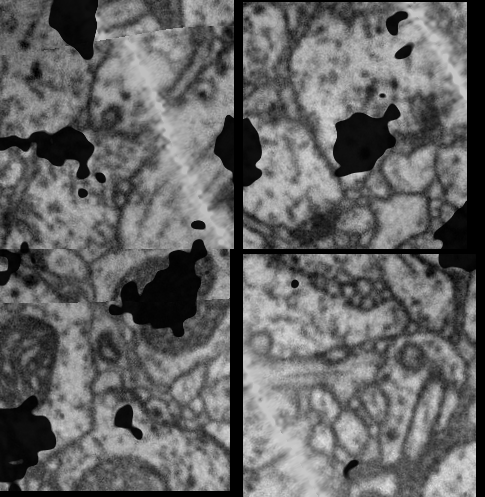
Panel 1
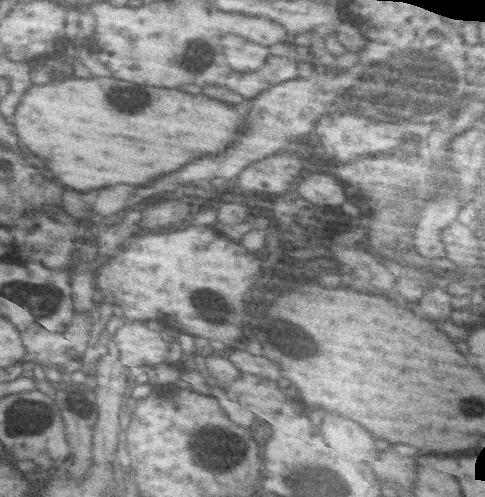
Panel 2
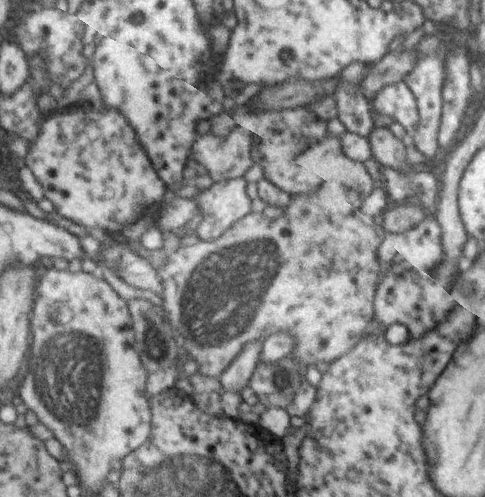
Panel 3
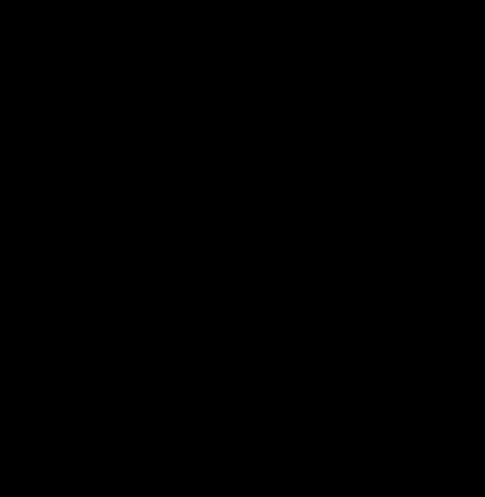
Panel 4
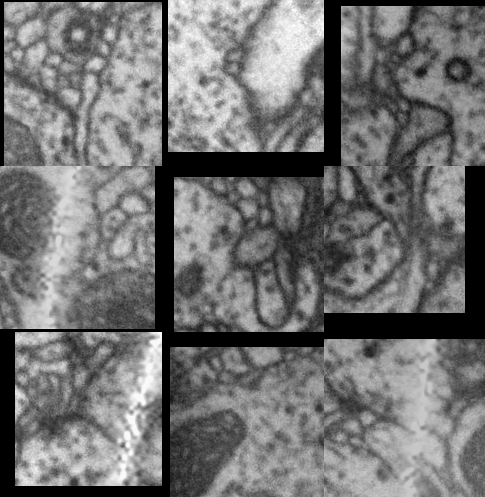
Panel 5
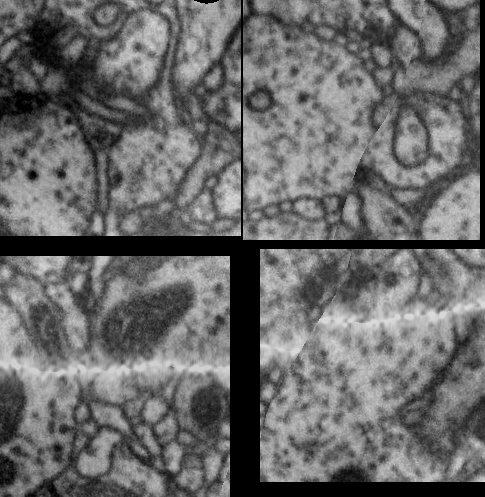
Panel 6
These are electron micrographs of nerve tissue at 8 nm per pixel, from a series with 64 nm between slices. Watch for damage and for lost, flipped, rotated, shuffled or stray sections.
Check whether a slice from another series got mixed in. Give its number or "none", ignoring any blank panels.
2

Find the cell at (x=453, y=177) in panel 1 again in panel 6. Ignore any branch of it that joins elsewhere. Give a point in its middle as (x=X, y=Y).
(x=231, y=196)

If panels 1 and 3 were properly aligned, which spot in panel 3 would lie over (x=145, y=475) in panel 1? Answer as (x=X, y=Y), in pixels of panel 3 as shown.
(x=207, y=473)

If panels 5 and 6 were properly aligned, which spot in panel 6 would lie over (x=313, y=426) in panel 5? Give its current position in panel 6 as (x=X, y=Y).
(x=296, y=280)

